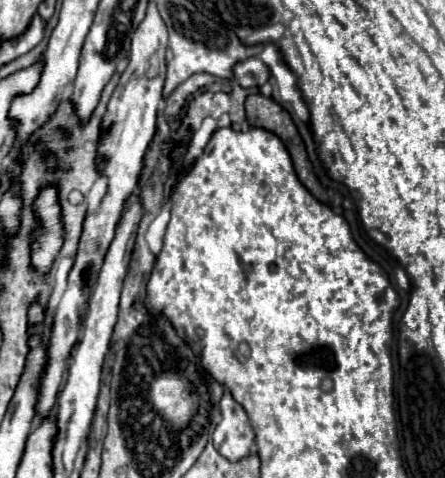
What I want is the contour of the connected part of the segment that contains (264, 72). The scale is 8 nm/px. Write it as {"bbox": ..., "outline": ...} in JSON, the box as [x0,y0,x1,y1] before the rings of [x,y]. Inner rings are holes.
{"bbox":[233,57,269,87],"outline":[[[249,57],[233,65],[233,77],[241,87],[259,87],[269,79],[269,75],[267,65],[257,57]]]}

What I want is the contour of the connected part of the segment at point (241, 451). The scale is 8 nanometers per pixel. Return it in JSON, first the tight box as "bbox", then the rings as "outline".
{"bbox":[213,389,255,461],"outline":[[[225,389],[221,399],[221,423],[213,433],[215,449],[229,461],[239,461],[251,453],[255,433],[245,409]]]}

